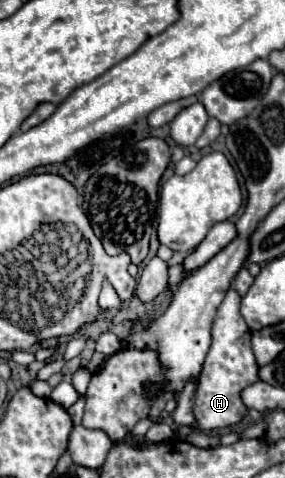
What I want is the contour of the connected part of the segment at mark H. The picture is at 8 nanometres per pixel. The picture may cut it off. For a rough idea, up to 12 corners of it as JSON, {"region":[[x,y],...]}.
{"region":[[231,287],[197,377],[199,431],[237,425],[259,381],[251,331]]}

